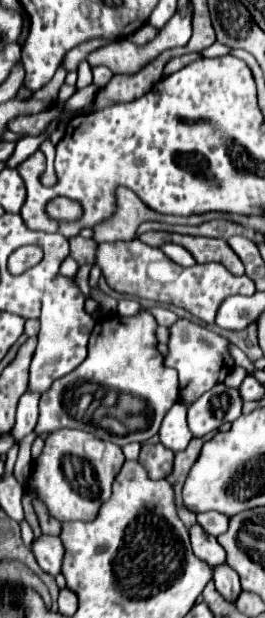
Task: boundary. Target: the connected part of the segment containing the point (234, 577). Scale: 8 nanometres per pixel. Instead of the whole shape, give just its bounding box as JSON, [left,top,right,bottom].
[214,563,242,601]

